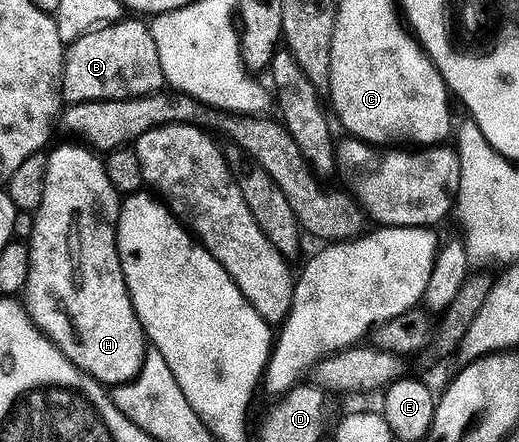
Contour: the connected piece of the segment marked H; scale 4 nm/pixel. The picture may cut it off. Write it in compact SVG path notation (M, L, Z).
M86 144L52 149L45 176L45 192L35 214L35 231L29 245L31 263L25 291L27 314L48 340L81 373L114 388L135 380L146 360L149 343L141 320L133 308L119 255L119 207L121 196L109 184L106 161Z

